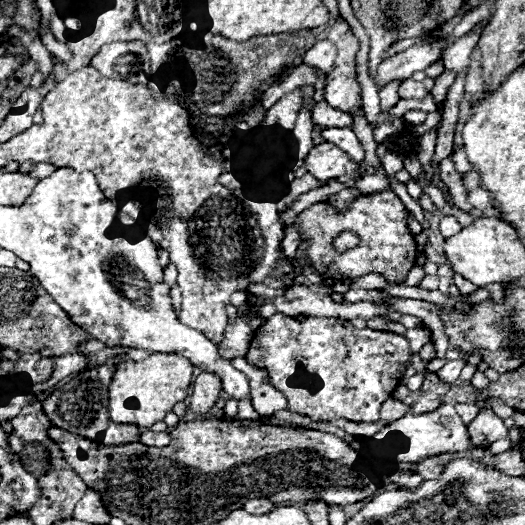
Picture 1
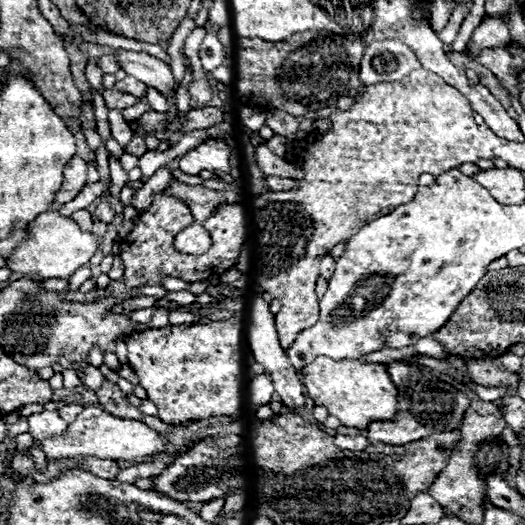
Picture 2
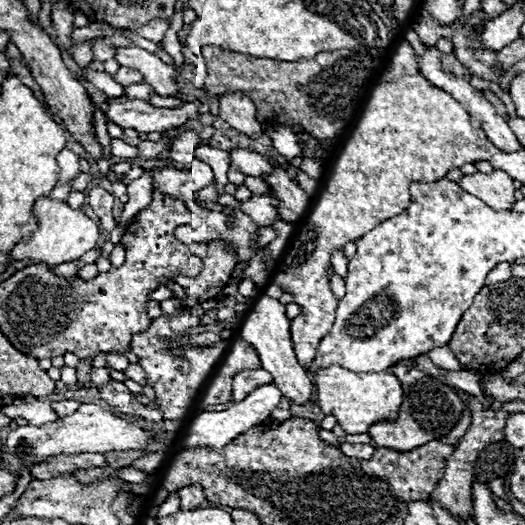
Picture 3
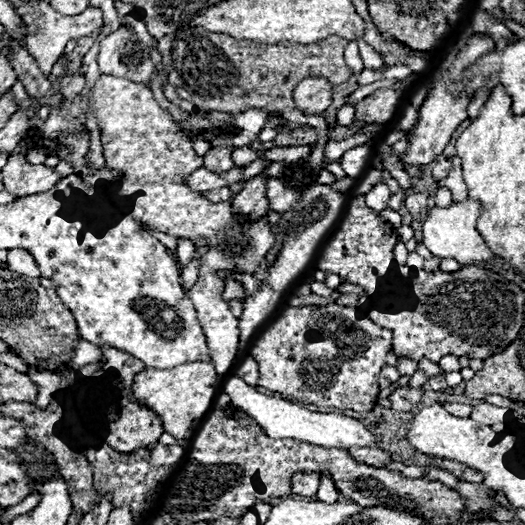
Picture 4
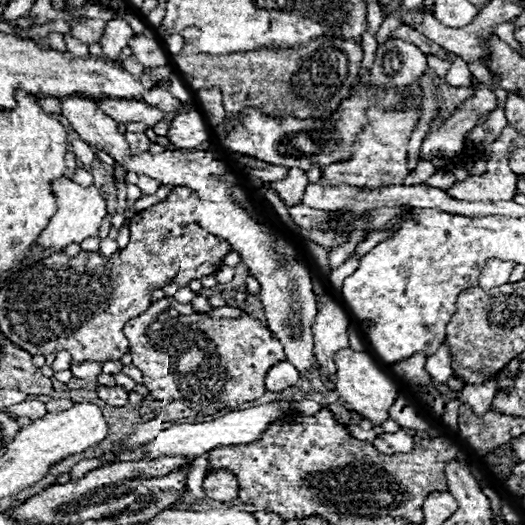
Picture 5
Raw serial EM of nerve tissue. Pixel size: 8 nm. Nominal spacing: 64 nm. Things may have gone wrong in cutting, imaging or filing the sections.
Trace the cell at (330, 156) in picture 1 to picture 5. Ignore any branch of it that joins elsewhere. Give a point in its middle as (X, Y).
(187, 131)

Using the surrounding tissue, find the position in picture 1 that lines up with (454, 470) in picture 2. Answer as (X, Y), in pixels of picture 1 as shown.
(60, 469)

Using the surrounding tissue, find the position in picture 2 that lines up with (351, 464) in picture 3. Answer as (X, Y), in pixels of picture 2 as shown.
(346, 457)

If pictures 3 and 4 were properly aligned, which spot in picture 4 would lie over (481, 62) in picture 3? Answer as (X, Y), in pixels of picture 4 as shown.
(37, 57)

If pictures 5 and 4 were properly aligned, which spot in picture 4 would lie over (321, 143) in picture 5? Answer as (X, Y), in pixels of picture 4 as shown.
(194, 126)

